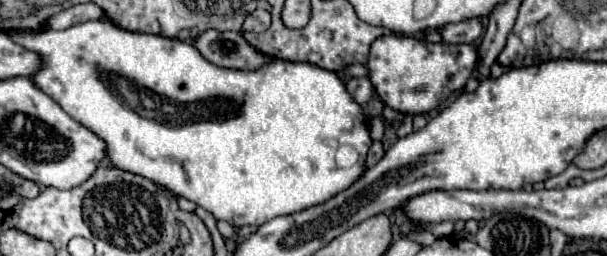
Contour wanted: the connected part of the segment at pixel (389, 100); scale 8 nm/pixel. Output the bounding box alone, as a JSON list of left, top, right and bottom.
[366,33,478,117]

